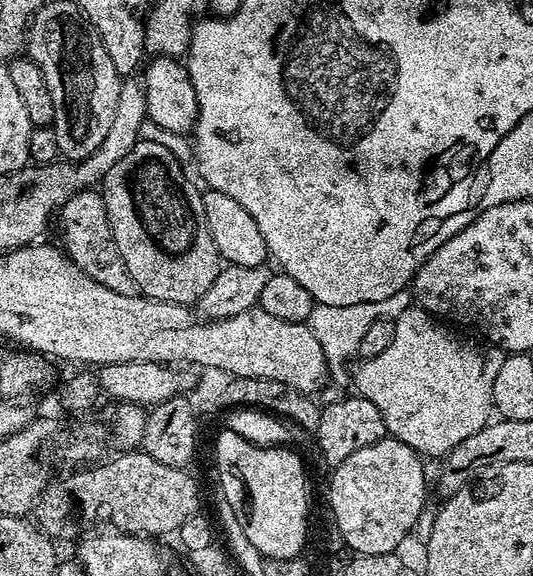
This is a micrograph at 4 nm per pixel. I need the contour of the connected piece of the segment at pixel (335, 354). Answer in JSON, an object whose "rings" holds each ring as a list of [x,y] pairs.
{"rings":[[[404,290],[385,298],[381,302],[357,302],[357,306],[325,306],[316,304],[309,314],[307,328],[313,330],[313,338],[321,342],[321,354],[325,354],[325,362],[330,379],[348,379],[349,365],[356,359],[361,346],[361,334],[369,330],[369,326],[377,320],[394,320],[409,307],[412,307],[413,296],[410,291]]]}

